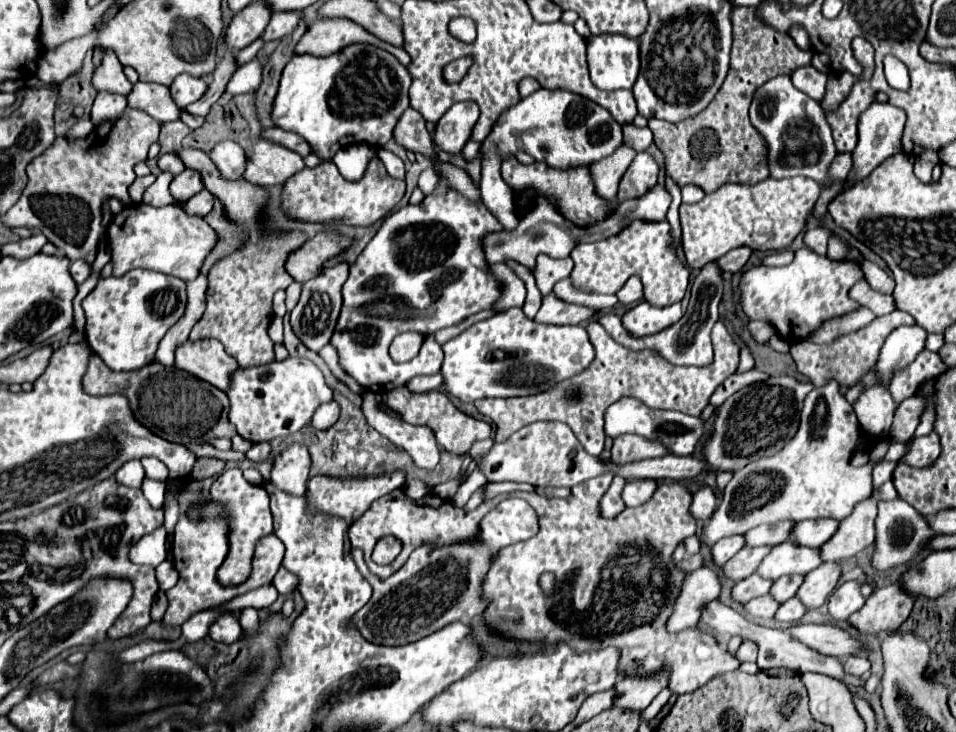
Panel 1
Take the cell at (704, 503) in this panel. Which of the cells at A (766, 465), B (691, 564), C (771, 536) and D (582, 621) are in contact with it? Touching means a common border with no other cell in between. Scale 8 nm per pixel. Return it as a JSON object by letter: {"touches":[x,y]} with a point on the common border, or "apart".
{"A":{"touches":[711,514]},"B":"apart","C":"apart","D":{"touches":[689,509]}}

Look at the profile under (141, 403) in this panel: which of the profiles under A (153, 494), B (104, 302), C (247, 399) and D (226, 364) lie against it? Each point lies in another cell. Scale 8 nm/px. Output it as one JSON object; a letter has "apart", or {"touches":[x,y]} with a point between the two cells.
{"A":"apart","B":{"touches":[120,370]},"C":{"touches":[233,425]},"D":{"touches":[195,376]}}

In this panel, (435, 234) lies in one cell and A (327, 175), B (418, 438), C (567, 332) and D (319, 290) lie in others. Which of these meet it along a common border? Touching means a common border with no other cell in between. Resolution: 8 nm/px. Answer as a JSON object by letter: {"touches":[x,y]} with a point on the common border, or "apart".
{"A":{"touches":[392,211]},"B":{"touches":[374,391]},"C":{"touches":[442,359]},"D":{"touches":[341,304]}}

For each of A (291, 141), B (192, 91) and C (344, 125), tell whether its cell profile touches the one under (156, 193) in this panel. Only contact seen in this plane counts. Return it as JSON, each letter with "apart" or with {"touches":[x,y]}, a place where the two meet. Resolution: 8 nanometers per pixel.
{"A":"apart","B":"apart","C":"apart"}

